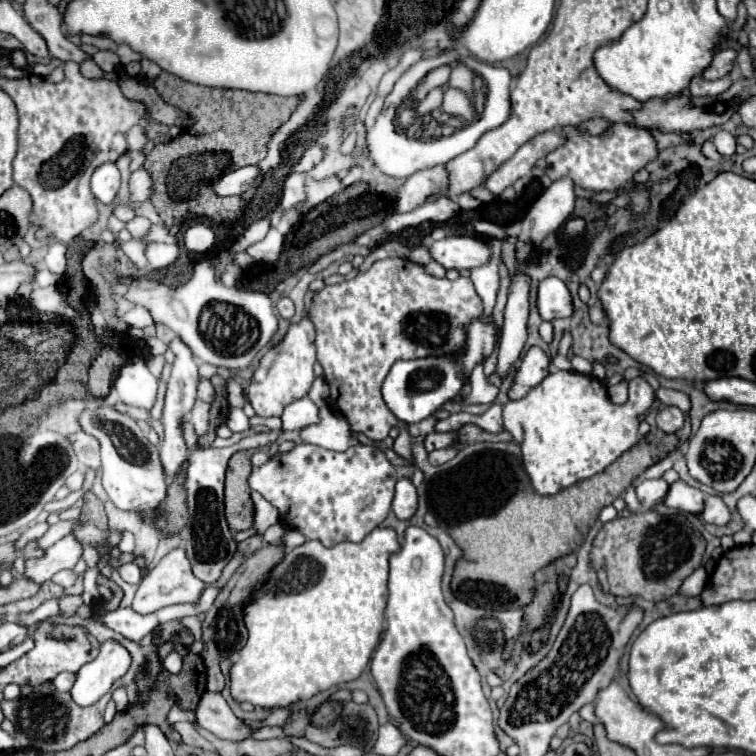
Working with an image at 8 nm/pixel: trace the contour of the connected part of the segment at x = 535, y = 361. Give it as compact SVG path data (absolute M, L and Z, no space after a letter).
M531 346L523 358L521 366L515 372L513 384L509 386L509 400L521 400L549 374L549 356L539 348Z

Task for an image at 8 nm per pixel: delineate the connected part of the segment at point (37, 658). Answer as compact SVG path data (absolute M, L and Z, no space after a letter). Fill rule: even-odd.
M41 622L37 626L37 630L31 634L35 646L31 652L27 652L27 656L39 682L49 682L59 672L77 672L85 662L91 662L99 654L99 642L85 630L87 628L83 626L67 626L55 622Z

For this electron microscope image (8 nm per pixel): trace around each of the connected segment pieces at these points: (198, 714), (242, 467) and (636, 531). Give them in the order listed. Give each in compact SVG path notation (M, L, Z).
M205 692L195 710L195 724L213 732L223 740L243 740L249 736L249 726L245 726L219 692Z
M235 452L225 476L225 518L231 532L241 532L253 526L253 502L247 478L251 462L245 452Z
M647 510L605 522L593 540L589 558L595 572L605 570L611 594L625 598L637 594L645 600L661 602L675 596L683 580L701 566L705 546L705 538L693 528L685 514L661 516Z

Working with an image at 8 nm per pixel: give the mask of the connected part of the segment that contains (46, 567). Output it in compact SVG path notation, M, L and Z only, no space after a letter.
M69 534L63 540L59 540L57 544L53 544L51 548L47 548L43 556L27 560L25 572L21 576L35 584L43 584L43 582L51 580L55 572L73 568L77 564L77 560L81 558L81 554L83 554L81 544Z

